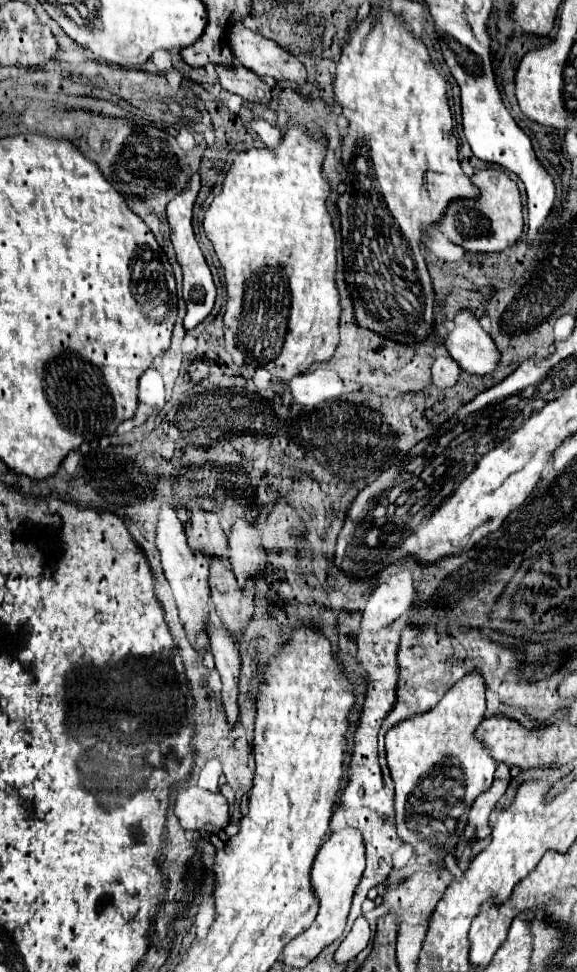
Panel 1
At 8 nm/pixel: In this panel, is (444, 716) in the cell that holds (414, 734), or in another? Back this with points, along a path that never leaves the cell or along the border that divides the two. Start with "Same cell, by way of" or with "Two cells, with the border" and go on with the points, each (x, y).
Same cell, by way of (422, 724)

